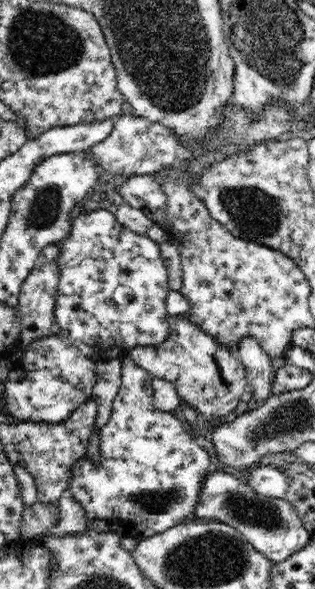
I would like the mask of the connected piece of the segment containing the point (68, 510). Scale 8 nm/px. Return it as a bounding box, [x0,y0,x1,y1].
[48,492,88,537]

